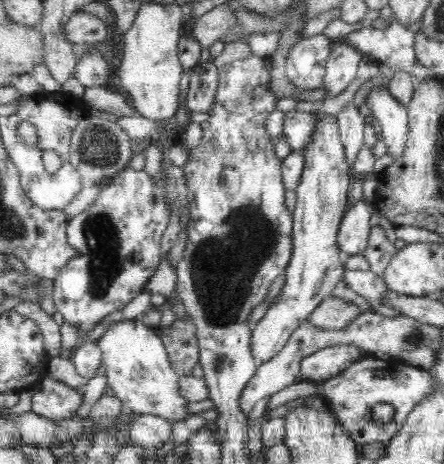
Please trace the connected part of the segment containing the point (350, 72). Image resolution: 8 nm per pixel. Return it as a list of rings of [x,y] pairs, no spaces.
[[[332,43],[330,57],[325,63],[326,71],[322,85],[326,91],[326,97],[340,95],[350,85],[356,77],[356,71],[363,56],[348,43]]]

